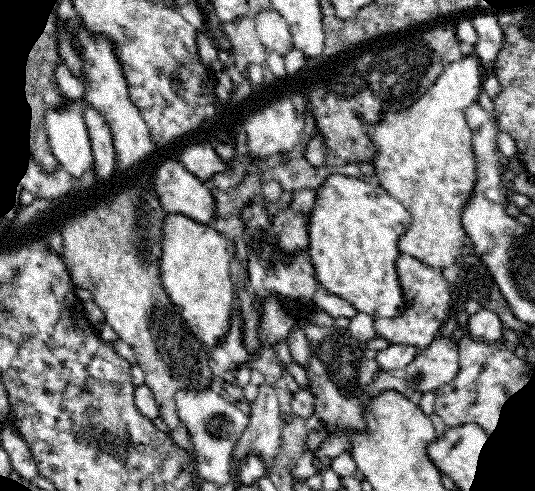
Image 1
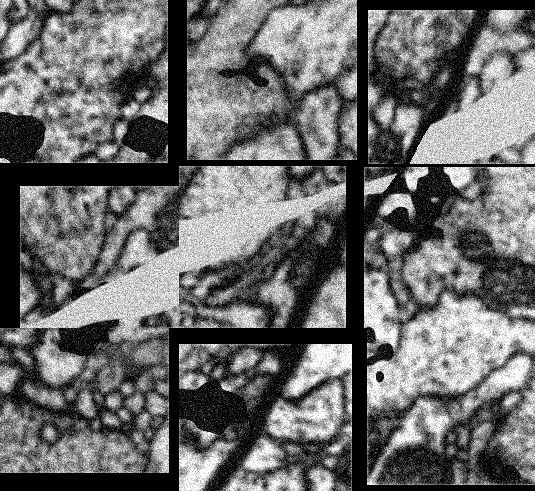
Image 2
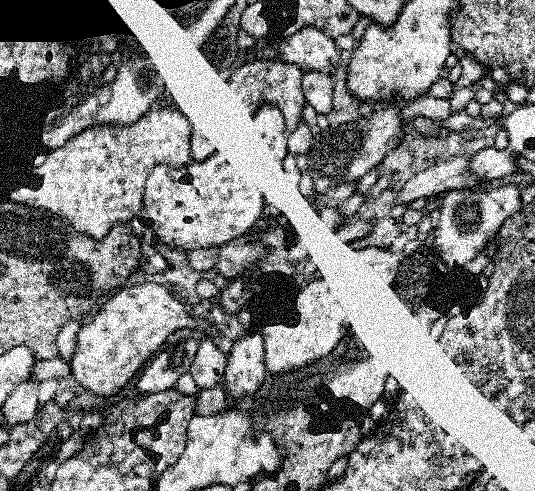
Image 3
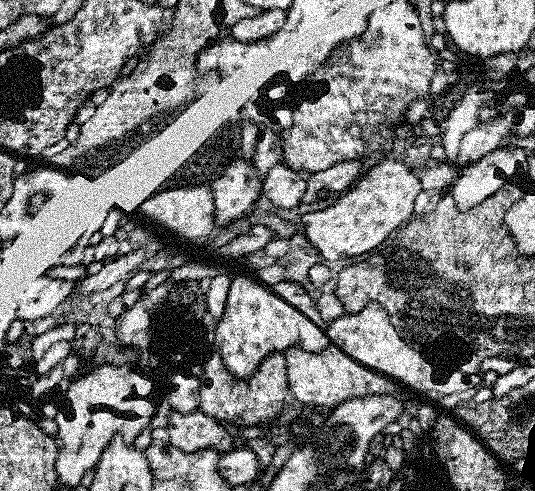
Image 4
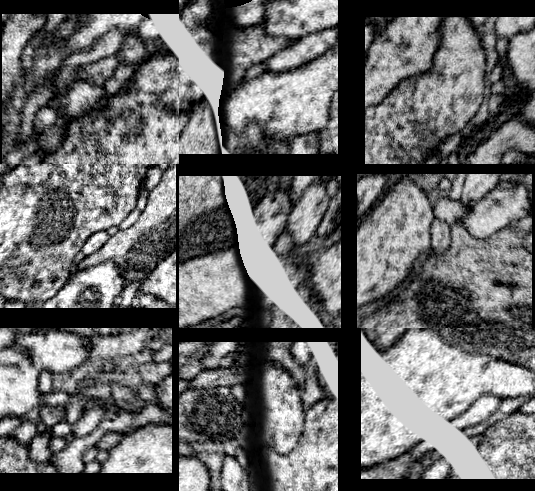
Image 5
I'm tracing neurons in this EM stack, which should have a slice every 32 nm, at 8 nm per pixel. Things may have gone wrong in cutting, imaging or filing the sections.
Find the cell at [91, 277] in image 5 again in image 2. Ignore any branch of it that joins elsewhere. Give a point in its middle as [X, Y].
[154, 321]

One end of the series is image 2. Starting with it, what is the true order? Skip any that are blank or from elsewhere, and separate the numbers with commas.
2, 1, 3, 5, 4

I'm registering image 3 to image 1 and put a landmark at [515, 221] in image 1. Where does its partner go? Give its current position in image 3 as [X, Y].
[120, 65]

